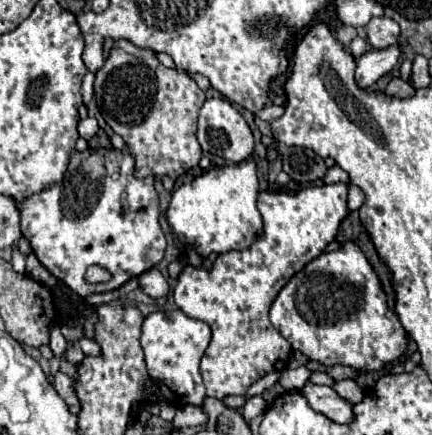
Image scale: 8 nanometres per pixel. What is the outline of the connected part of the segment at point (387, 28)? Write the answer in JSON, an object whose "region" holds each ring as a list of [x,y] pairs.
{"region":[[[373,17],[367,25],[367,39],[375,49],[395,45],[399,39],[399,25],[391,17]]]}

